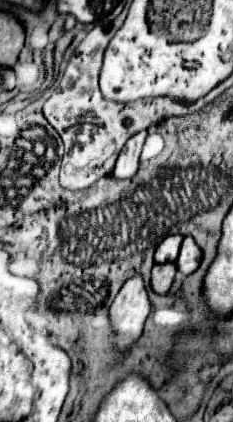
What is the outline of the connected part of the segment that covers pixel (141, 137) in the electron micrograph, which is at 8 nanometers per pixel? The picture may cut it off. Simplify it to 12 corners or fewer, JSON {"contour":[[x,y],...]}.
{"contour":[[147,132],[131,136],[113,168],[113,178],[135,176]]}

